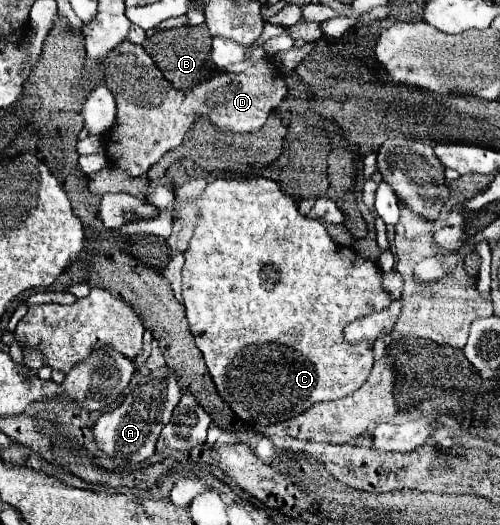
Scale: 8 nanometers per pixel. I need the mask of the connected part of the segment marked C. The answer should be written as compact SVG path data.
M217 178L205 186L205 190L191 200L197 206L199 212L199 222L195 226L193 238L189 240L189 248L185 252L185 266L181 270L183 276L183 304L187 310L187 320L189 320L189 330L195 336L197 348L203 352L205 364L213 376L213 382L219 390L219 396L233 408L233 412L245 420L245 422L259 422L259 424L271 424L277 420L293 418L301 412L305 412L311 404L323 402L323 400L339 400L345 398L353 392L357 392L369 378L371 368L373 368L373 342L363 340L357 344L349 344L343 338L343 328L357 320L363 318L371 312L381 312L391 304L391 296L383 290L383 272L381 268L371 262L361 258L357 252L353 252L347 246L339 246L333 242L333 238L327 234L325 226L309 216L303 216L297 208L297 202L283 194L279 184L271 178Z

